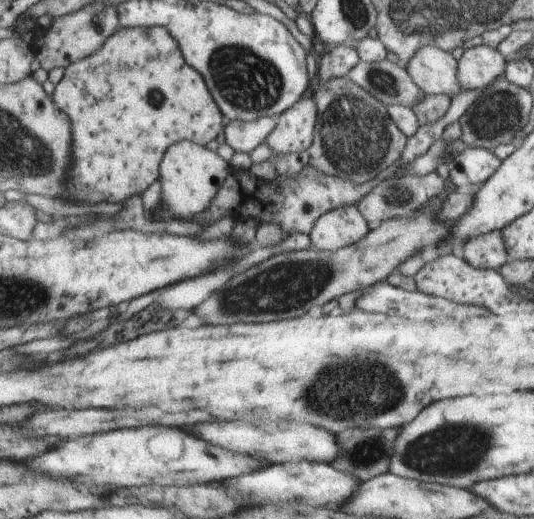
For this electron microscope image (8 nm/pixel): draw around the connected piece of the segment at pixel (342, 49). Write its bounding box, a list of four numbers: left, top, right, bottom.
[318,44,360,83]

